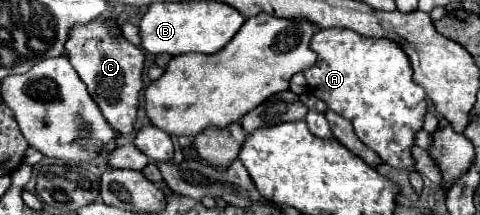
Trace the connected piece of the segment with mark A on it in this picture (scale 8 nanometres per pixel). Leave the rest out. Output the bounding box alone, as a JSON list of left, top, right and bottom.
[303,28,427,168]

